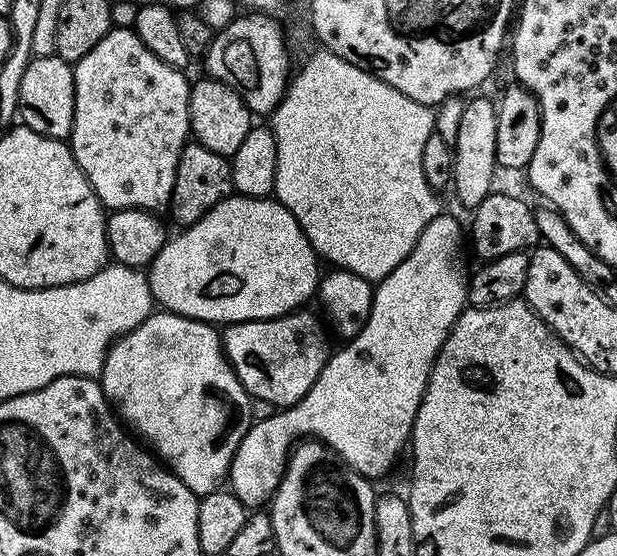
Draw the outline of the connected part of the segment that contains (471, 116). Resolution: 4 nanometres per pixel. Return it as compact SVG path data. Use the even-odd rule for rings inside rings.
M474 98L465 103L460 128L456 135L454 148L454 180L452 191L458 197L462 206L467 206L467 211L474 211L495 189L494 170L499 169L496 160L496 116L498 111L495 103L486 98Z

